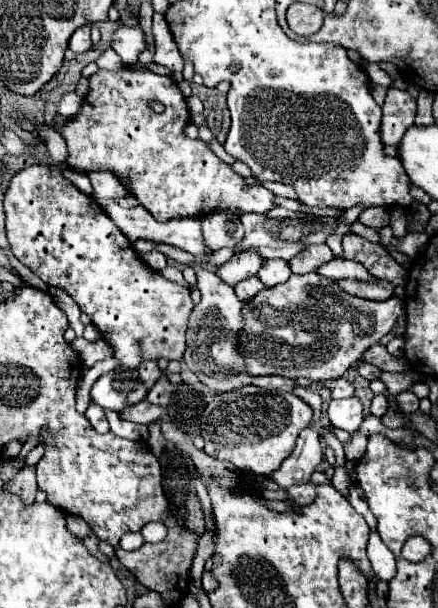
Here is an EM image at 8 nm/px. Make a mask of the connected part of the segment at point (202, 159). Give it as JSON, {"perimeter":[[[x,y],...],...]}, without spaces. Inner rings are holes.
{"perimeter":[[[123,66],[121,70],[115,70],[115,72],[113,72],[113,70],[99,70],[99,72],[95,72],[93,76],[89,76],[89,92],[87,92],[87,96],[85,96],[85,100],[83,100],[81,112],[79,112],[75,118],[67,120],[67,122],[61,126],[61,136],[65,138],[65,142],[67,142],[67,152],[69,152],[65,164],[67,164],[69,168],[77,170],[77,172],[83,172],[83,174],[89,174],[89,172],[111,172],[111,174],[125,186],[125,190],[127,190],[131,196],[135,196],[135,198],[139,200],[139,204],[141,204],[145,210],[151,212],[151,216],[153,216],[157,222],[169,222],[169,220],[173,220],[173,218],[185,218],[185,216],[187,216],[187,218],[189,218],[189,216],[191,216],[191,218],[203,218],[203,216],[207,216],[209,212],[231,212],[231,214],[257,212],[257,214],[265,214],[265,212],[269,212],[271,208],[275,208],[275,206],[277,206],[277,204],[275,204],[275,194],[273,194],[271,190],[263,188],[261,184],[247,186],[245,178],[243,178],[241,174],[237,174],[229,164],[221,162],[221,160],[215,156],[215,152],[209,148],[207,142],[203,142],[203,140],[191,140],[191,138],[185,136],[185,126],[189,124],[189,120],[191,120],[191,112],[189,112],[187,100],[185,100],[185,96],[181,94],[181,90],[179,90],[179,86],[177,86],[177,82],[175,82],[173,78],[161,76],[161,74],[155,74],[155,72],[149,72],[149,70],[137,70],[135,66]],[[151,102],[163,104],[165,110],[163,110],[161,114],[157,114],[157,112],[149,106]]]}

